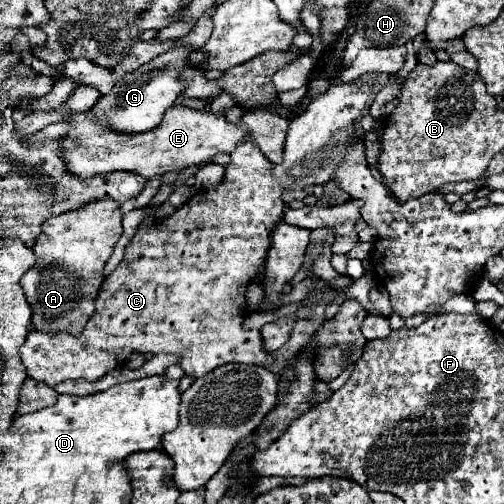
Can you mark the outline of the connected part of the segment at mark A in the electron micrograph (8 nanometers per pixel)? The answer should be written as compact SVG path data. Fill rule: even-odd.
M101 200L49 218L33 244L35 266L21 278L21 288L33 308L33 328L45 334L73 334L87 324L95 310L95 298L105 280L103 268L123 234L119 204Z

